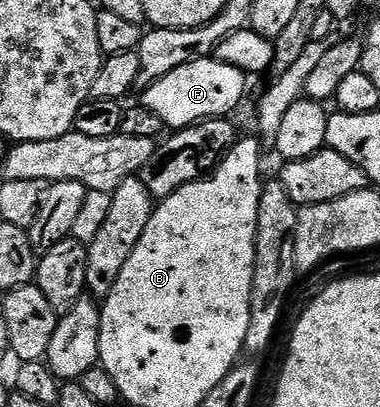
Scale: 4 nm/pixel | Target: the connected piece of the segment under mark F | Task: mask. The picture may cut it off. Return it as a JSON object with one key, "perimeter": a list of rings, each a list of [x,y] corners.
{"perimeter":[[[208,57],[198,59],[189,65],[181,65],[181,69],[173,69],[161,81],[151,83],[149,89],[142,92],[142,106],[153,109],[157,117],[161,117],[164,128],[178,129],[191,127],[204,119],[217,119],[230,116],[231,110],[243,99],[247,91],[248,76],[233,65],[225,65],[219,59]]]}

